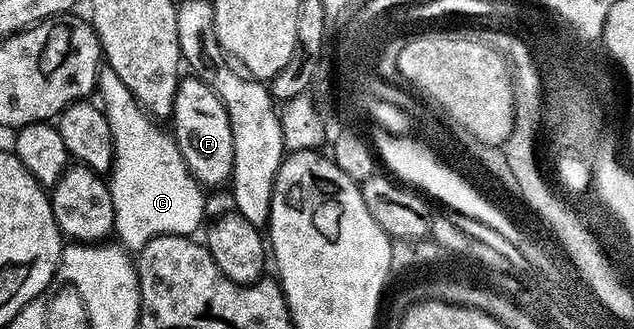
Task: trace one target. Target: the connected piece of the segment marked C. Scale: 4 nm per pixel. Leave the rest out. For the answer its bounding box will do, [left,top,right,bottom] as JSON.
[99,69,206,252]

